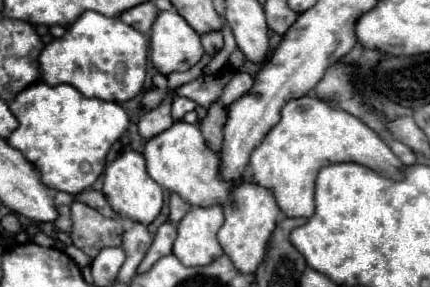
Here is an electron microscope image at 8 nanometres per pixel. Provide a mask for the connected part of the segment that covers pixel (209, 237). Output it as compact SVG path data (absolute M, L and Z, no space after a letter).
M196 206L178 222L178 236L172 252L186 266L202 266L222 256L222 248L216 240L222 226L222 206Z

